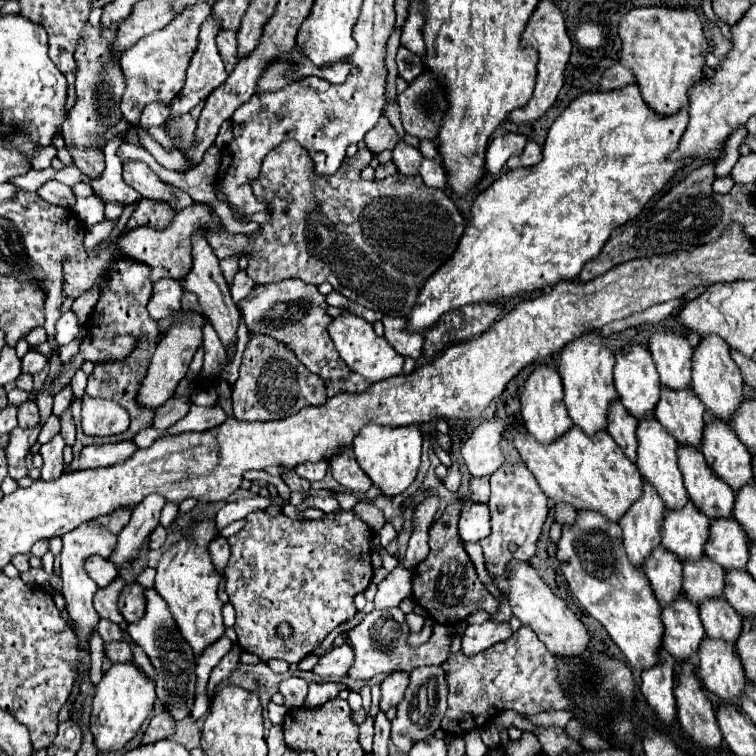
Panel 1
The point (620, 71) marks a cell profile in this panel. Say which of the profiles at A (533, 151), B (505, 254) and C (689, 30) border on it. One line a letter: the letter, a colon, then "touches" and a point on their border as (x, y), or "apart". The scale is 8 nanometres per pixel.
A: apart
B: touches (617, 88)
C: touches (629, 70)

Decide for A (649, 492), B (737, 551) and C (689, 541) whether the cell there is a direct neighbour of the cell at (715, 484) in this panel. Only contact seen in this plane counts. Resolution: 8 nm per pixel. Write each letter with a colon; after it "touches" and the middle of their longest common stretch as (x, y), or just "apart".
A: apart
B: touches (720, 518)
C: touches (700, 510)

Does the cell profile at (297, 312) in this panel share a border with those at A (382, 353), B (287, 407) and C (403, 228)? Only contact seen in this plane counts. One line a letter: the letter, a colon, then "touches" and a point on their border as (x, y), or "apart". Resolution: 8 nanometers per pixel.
A: touches (336, 346)
B: touches (292, 351)
C: touches (287, 279)

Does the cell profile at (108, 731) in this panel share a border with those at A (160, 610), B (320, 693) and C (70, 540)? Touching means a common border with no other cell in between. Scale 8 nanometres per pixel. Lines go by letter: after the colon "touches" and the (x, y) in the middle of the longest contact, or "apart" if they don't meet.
A: touches (154, 690)
B: apart
C: touches (90, 707)

